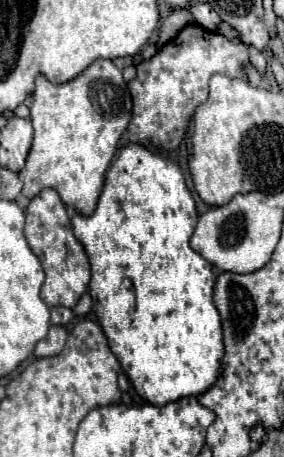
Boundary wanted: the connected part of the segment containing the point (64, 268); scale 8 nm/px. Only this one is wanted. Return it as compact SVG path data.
M42 189L34 199L30 199L30 205L26 207L24 235L46 273L46 281L42 285L44 303L48 307L62 305L72 309L88 289L92 273L90 273L90 263L84 253L84 247L76 241L72 233L66 205L62 203L60 195L54 189Z

